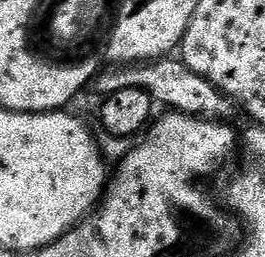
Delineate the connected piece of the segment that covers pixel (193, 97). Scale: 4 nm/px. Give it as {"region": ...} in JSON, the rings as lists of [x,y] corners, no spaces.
{"region":[[[163,58],[153,62],[141,64],[128,64],[125,66],[103,67],[93,81],[92,88],[99,92],[99,97],[105,98],[116,94],[120,90],[135,88],[144,90],[154,99],[155,105],[171,112],[182,112],[186,116],[201,116],[203,120],[216,120],[219,122],[233,121],[236,105],[229,100],[219,88],[212,86],[208,78],[192,71],[187,64],[178,58]]]}

